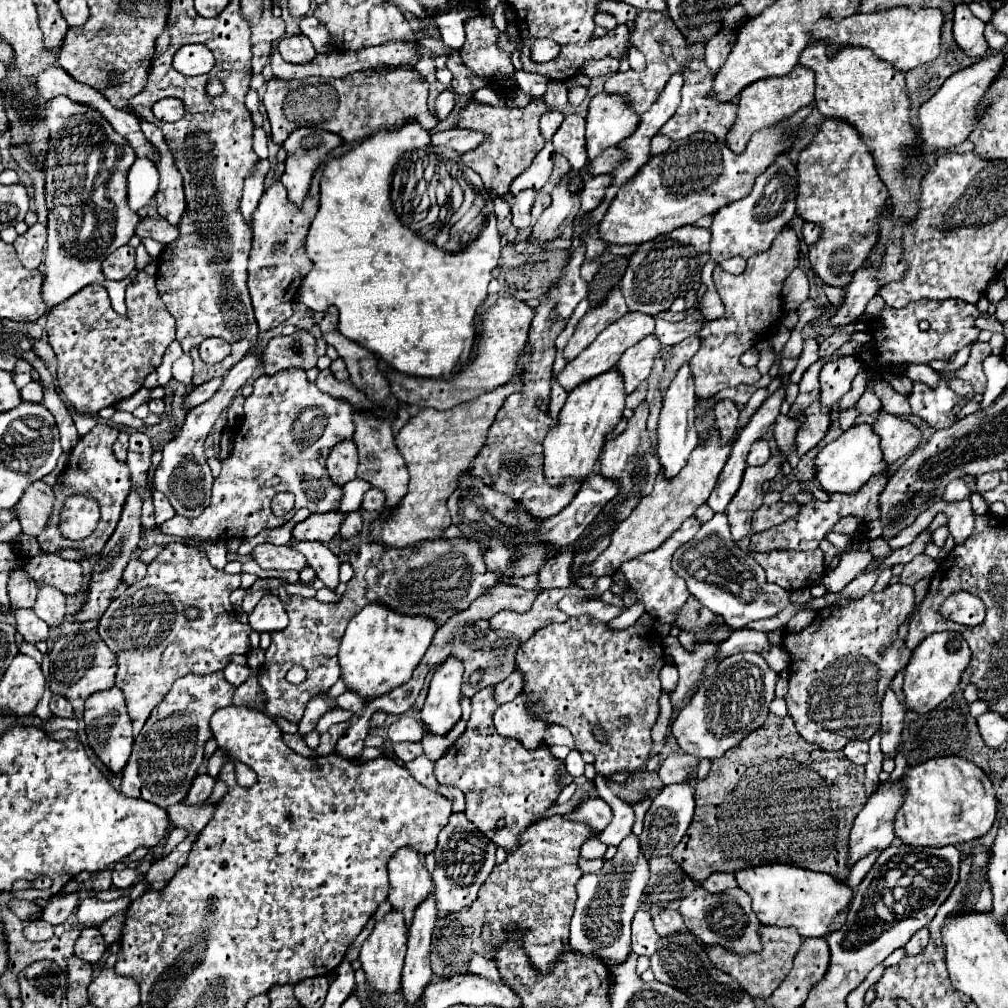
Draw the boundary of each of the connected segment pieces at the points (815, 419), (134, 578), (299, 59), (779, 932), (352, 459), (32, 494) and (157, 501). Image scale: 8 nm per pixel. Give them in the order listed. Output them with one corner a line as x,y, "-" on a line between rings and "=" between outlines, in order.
819,401
809,405
805,409
805,415
807,415
807,419
805,419
803,427
799,427
799,433
797,433
797,453
799,455
803,455
811,447
815,447
823,439
827,427
829,427
829,411
821,409
=
135,557
135,559
131,559
129,565
125,567
125,571
123,571
123,581
125,581
127,585
137,583
137,581
141,581
141,579
145,577
145,573
147,573
147,563
143,563
139,557
=
285,37
277,45
281,57
289,63
309,63
317,53
309,37
=
759,925
759,939
761,939
761,951
757,953
755,951
735,953
731,949
725,949
723,945
705,945
705,943
701,943
701,947
705,949
709,959
723,959
723,963
717,963
715,967
729,973
733,979
737,979
739,985
743,985
743,989
751,997
769,997
773,989
777,989
777,985
783,981
783,977
789,975
793,957
801,947
801,935
789,927
781,929
775,925
=
345,439
331,449
331,453
327,457
327,471
329,471
329,477
337,485
345,485
347,481
355,479
357,447
351,439
=
35,481
25,491
25,497
21,497
21,501
15,507
19,511
21,529
25,535
37,537
39,533
45,531
49,517
53,513
53,503
55,503
53,487
47,485
45,481
=
161,491
153,493
153,505
155,505
155,523
163,525
169,517
175,515
175,509
169,505
167,497

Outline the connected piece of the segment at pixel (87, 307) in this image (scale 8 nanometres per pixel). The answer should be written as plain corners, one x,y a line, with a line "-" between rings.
139,271
127,287
125,303
127,315
117,315
107,289
95,283
47,311
45,329
59,361
59,387
79,413
99,413
99,409
113,407
137,393
145,377
161,365
163,351
175,339
175,321
157,293
153,275

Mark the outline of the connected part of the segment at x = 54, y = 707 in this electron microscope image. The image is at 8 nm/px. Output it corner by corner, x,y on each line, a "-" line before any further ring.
53,695
51,697
51,713
57,717
73,717
73,707
69,705
69,701
65,701
65,697

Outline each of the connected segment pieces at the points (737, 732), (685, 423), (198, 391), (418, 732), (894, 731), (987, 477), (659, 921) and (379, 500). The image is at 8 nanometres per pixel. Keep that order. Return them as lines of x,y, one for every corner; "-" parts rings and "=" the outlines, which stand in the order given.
735,653
719,661
715,673
701,681
693,699
679,711
671,725
679,747
697,759
723,757
765,723
769,703
775,699
777,679
779,675
759,653
=
689,363
681,365
677,375
671,379
669,387
665,389
665,397
663,397
663,407
661,407
661,417
659,417
659,459
661,465
667,473
667,477
675,477
687,463
691,451
697,447
699,441
699,433
695,427
695,405
697,405
697,395
695,395
695,387
693,387
693,375
689,371
=
224,377
214,378
207,383
194,388
190,394
187,395
185,402
186,411
191,410
193,407
200,405
201,403
207,401
218,391
222,385
=
401,717
399,721
391,723
389,725
389,739
393,743
399,743
399,741
421,741
425,735
421,723
413,717
=
891,687
885,691
883,697
883,739
881,739
881,751
885,757
893,757
897,751
897,745
901,741
901,729
905,723
905,709
899,705
895,693
=
985,473
985,475
977,477
977,491
979,491
979,493
991,491
991,489
995,489
999,483
1001,483
999,473
=
661,909
659,913
653,915
655,921
655,931
661,937
667,937
669,933
691,933
683,921
683,915
679,911
671,911
671,909
=
371,487
365,497
363,497
363,509
367,511
381,511
383,509
383,503
385,503
385,493
377,487

